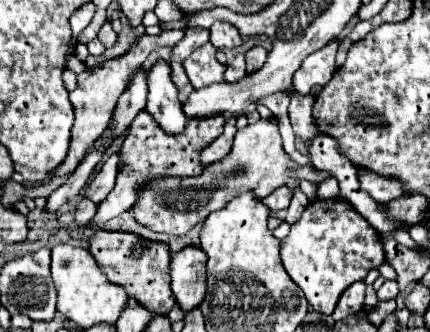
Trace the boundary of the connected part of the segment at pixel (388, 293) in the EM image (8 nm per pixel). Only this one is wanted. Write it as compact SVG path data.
M385 280L383 286L377 290L379 300L389 300L389 298L395 298L397 294L399 294L399 288L397 288L395 280Z

